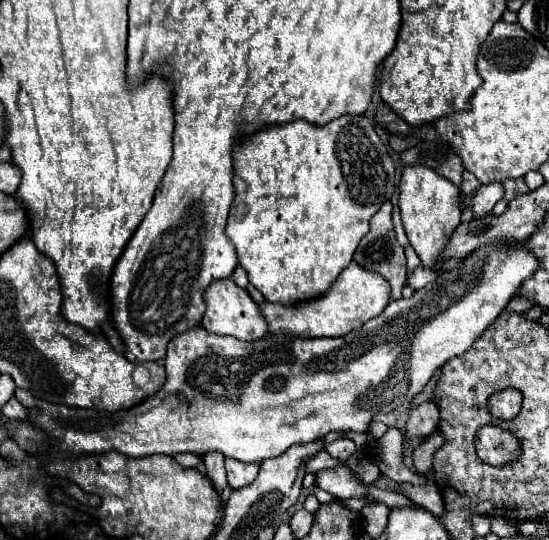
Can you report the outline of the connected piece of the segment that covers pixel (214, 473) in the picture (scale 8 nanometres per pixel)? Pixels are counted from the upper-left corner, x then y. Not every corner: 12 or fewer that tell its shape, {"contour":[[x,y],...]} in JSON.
{"contour":[[208,452],[202,458],[206,476],[222,492],[226,488],[224,456]]}

